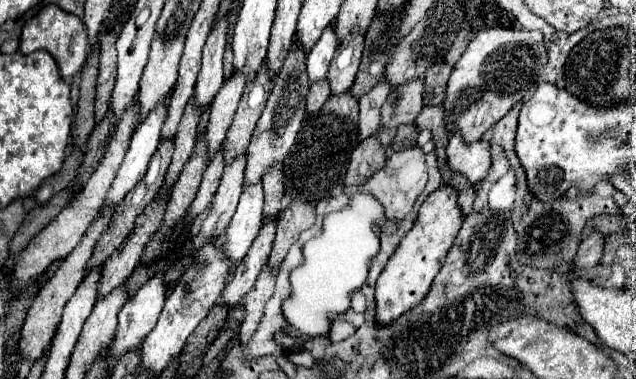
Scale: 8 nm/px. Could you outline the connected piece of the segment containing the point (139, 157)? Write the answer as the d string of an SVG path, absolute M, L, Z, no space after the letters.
M171 94L167 98L163 98L163 102L159 102L155 106L155 110L151 110L151 114L147 114L147 118L137 126L133 140L131 140L131 146L127 150L127 156L117 172L117 178L111 184L111 190L107 194L103 208L121 204L123 198L127 196L127 192L133 190L133 186L143 178L147 164L149 164L149 158L153 156L155 148L159 146L161 128L163 128L163 122L167 118L169 100L171 100Z

